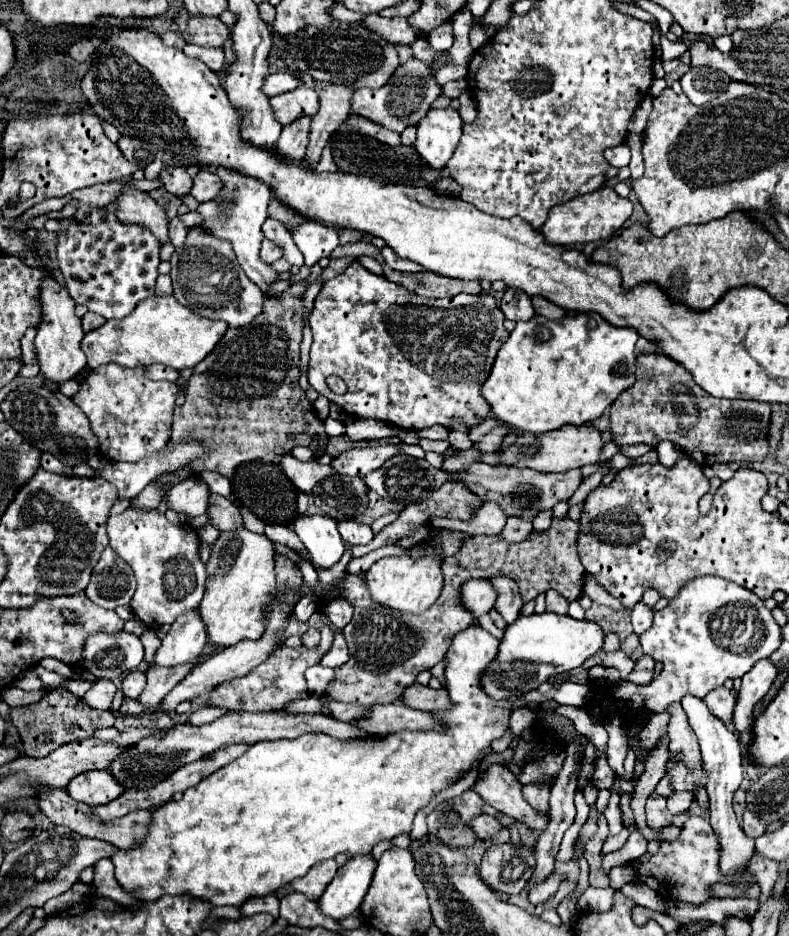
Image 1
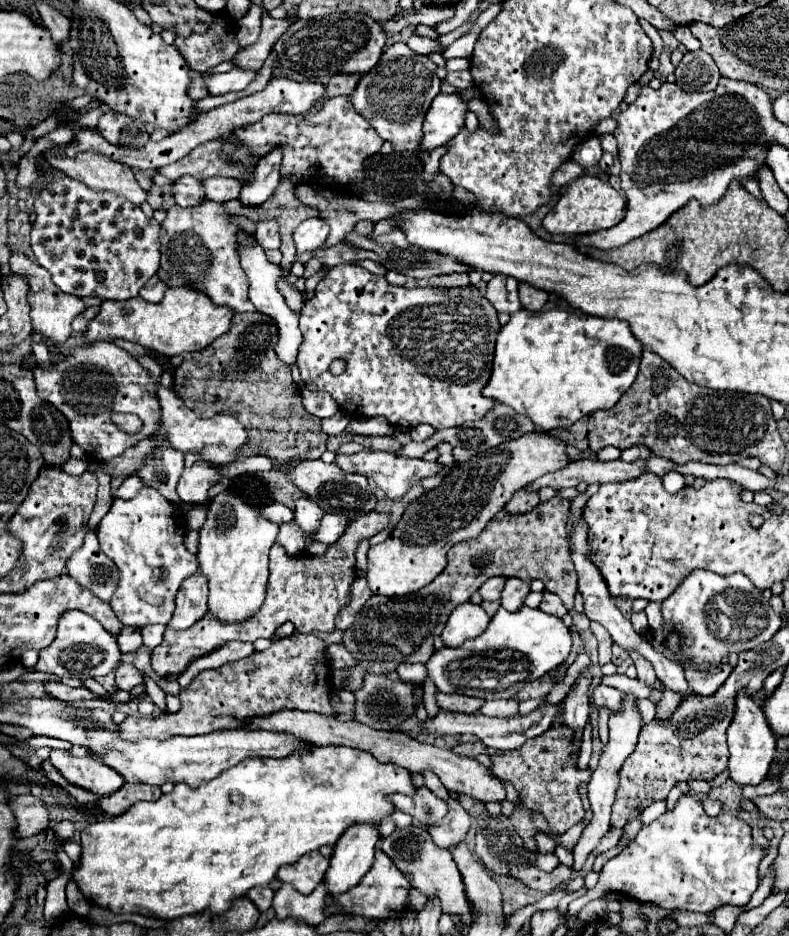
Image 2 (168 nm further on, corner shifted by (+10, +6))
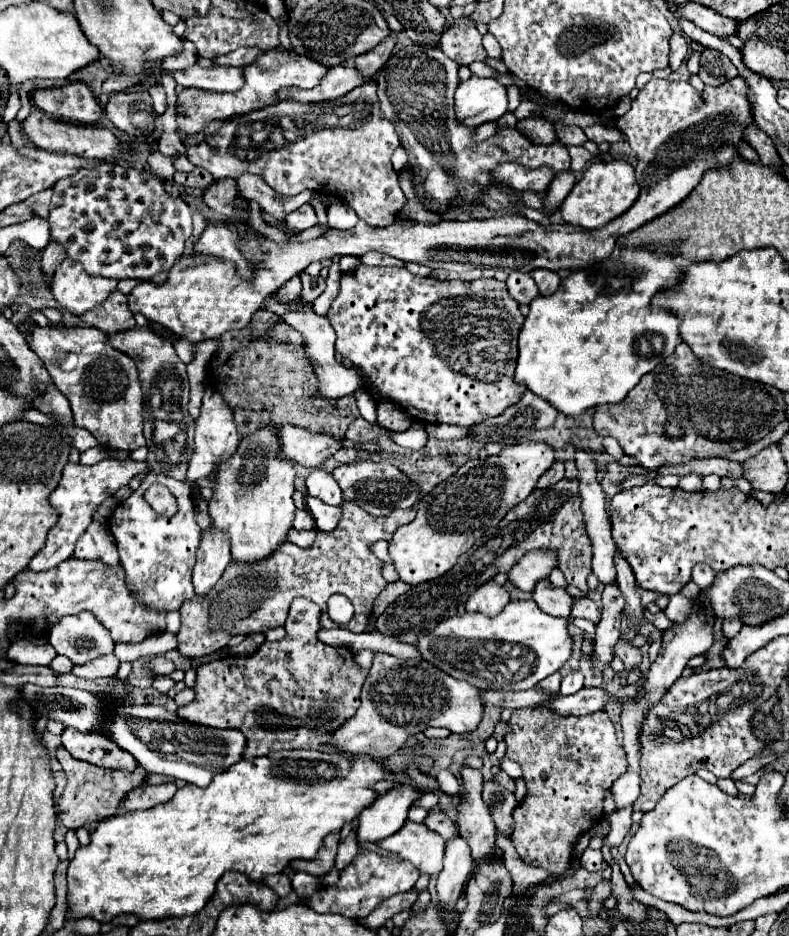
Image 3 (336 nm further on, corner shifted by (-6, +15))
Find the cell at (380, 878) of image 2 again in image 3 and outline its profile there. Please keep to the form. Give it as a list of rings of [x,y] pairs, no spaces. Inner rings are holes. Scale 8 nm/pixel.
[[[358,851],[352,863],[340,871],[340,879],[334,885],[320,887],[320,893],[312,897],[312,901],[304,901],[310,909],[318,913],[340,913],[350,919],[364,919],[378,903],[386,897],[392,897],[402,891],[410,891],[418,879],[420,871],[408,861],[392,861],[388,857],[380,857],[372,851]]]

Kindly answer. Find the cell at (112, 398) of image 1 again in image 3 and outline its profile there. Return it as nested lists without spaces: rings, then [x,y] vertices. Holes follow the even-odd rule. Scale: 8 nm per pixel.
[[[34,327],[28,347],[44,361],[54,385],[72,407],[76,427],[88,429],[102,447],[134,451],[144,447],[142,435],[142,389],[136,361],[112,349],[106,333],[94,327]]]

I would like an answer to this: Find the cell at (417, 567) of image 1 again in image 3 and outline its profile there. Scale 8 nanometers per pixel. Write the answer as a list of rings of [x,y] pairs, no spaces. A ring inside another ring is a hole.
[[[546,443],[506,445],[506,447],[502,447],[502,451],[498,455],[492,455],[488,459],[468,461],[450,479],[438,483],[430,493],[426,493],[418,501],[416,519],[404,527],[398,527],[398,531],[394,533],[394,537],[390,541],[390,555],[396,565],[396,571],[400,575],[400,581],[418,585],[418,583],[436,579],[436,577],[444,575],[446,571],[450,571],[456,565],[458,557],[462,553],[466,553],[478,541],[478,537],[484,535],[486,529],[490,529],[492,525],[498,525],[504,519],[504,513],[508,513],[508,509],[516,507],[536,489],[536,481],[554,461],[556,461],[554,449],[548,447]]]

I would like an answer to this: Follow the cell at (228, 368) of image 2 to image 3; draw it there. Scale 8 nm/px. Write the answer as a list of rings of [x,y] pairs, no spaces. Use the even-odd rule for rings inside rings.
[[[260,309],[254,313],[252,321],[248,327],[238,329],[238,331],[228,331],[220,337],[222,347],[214,353],[210,361],[210,373],[212,379],[218,379],[216,389],[224,395],[224,399],[230,403],[236,419],[236,427],[240,435],[248,435],[258,427],[264,427],[268,423],[278,423],[278,425],[298,425],[314,433],[326,433],[336,439],[344,437],[348,425],[360,417],[358,407],[356,407],[356,397],[340,397],[338,401],[326,401],[318,393],[318,377],[310,365],[310,361],[304,357],[304,337],[290,325],[286,325],[276,313],[270,313],[266,309]]]

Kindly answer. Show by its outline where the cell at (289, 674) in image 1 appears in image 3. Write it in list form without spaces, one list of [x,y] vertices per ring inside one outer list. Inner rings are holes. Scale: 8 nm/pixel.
[[[296,597],[290,605],[288,621],[286,621],[286,637],[282,641],[266,641],[260,649],[252,655],[238,657],[230,655],[224,659],[210,661],[200,665],[196,671],[196,687],[194,687],[194,701],[178,709],[178,715],[190,723],[204,725],[204,727],[226,727],[226,729],[240,729],[248,741],[248,755],[242,759],[264,757],[272,751],[280,749],[316,749],[336,755],[346,755],[352,759],[350,753],[336,749],[330,739],[332,733],[348,721],[356,709],[360,707],[360,689],[368,671],[360,669],[354,663],[354,653],[346,647],[332,647],[324,645],[316,639],[320,629],[320,607],[304,597]]]

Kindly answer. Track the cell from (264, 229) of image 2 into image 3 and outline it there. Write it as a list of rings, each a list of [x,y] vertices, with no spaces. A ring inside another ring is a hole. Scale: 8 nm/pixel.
[[[306,203],[306,205],[302,205],[302,207],[296,209],[296,211],[292,211],[292,213],[286,217],[286,225],[288,225],[290,231],[304,231],[304,229],[308,229],[308,227],[318,225],[318,217],[316,217],[312,205]]]

